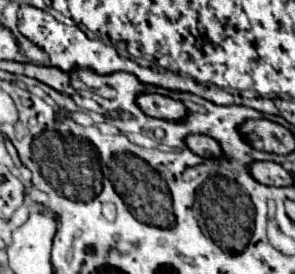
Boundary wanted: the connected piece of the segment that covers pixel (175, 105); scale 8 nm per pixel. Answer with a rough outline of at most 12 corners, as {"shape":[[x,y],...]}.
{"shape":[[140,95],[148,117],[184,121],[188,107],[170,97]]}

